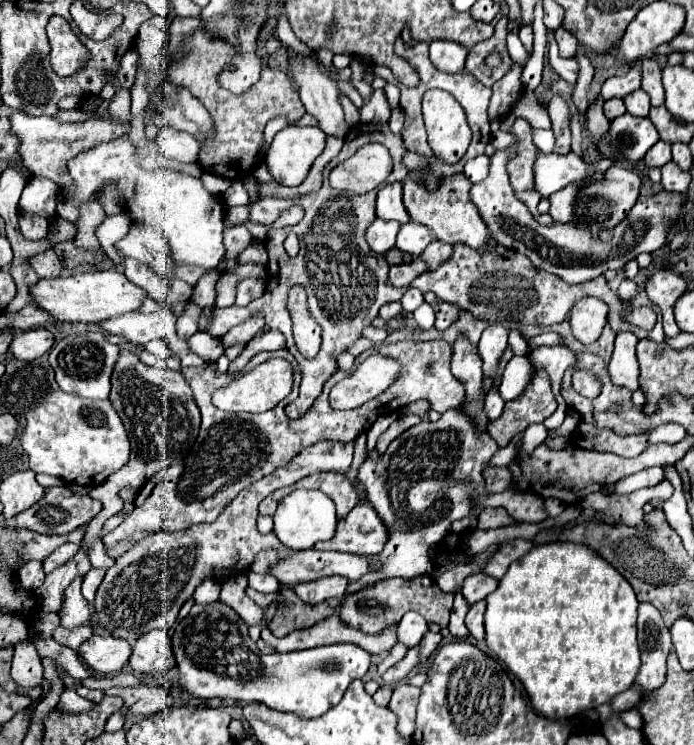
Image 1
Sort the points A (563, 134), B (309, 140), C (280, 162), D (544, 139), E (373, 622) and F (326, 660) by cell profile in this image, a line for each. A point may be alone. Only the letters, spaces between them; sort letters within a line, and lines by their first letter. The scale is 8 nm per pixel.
A
B C
D
E
F

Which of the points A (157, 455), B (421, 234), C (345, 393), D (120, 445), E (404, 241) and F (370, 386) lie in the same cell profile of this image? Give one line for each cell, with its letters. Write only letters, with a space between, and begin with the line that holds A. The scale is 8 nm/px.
A
B E
C F
D

